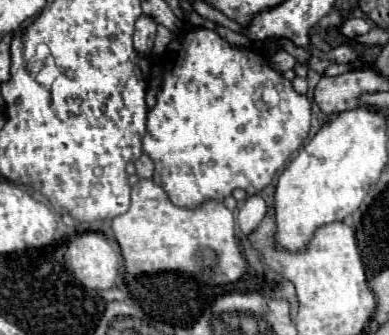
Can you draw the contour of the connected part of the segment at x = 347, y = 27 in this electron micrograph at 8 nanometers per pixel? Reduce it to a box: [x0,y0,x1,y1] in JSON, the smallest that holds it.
[340,18,370,38]

